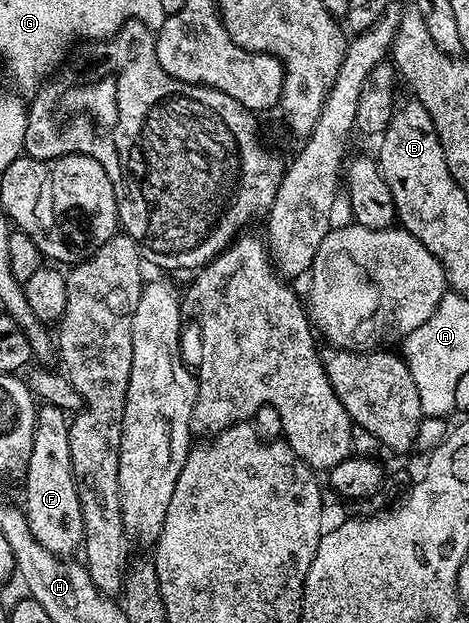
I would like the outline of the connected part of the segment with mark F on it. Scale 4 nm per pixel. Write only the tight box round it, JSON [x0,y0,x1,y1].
[22,404,83,559]

